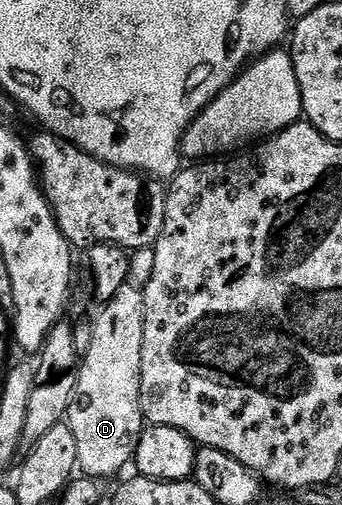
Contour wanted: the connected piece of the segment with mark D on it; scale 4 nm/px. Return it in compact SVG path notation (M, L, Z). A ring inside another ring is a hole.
M127 283L102 305L96 321L91 322L90 351L82 358L76 373L74 395L66 424L78 442L79 472L83 476L103 480L119 469L133 464L138 439L146 422L140 406L142 375L142 335L144 334L144 291L139 284Z

